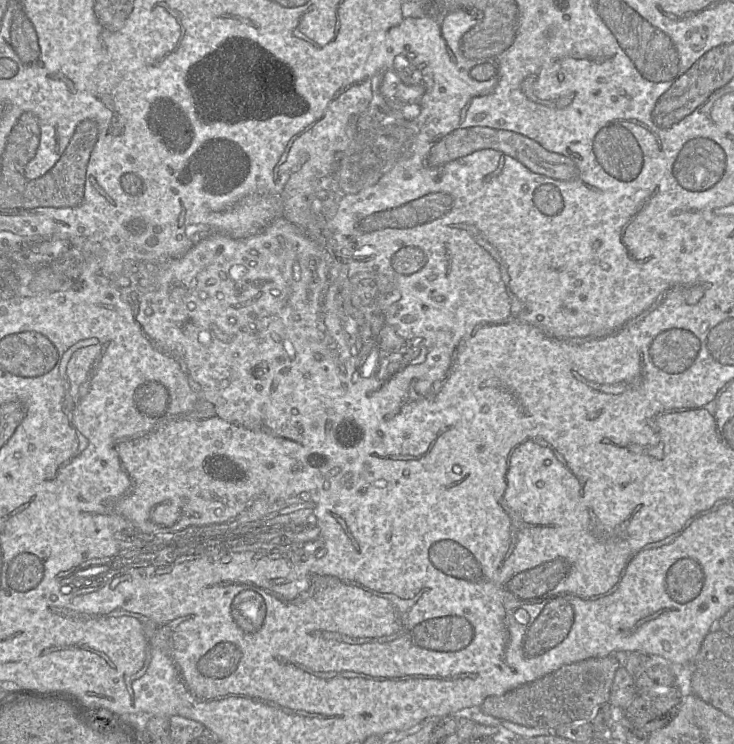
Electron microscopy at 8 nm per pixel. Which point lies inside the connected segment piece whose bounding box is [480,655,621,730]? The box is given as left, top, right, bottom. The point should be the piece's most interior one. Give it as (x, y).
(573, 693)

